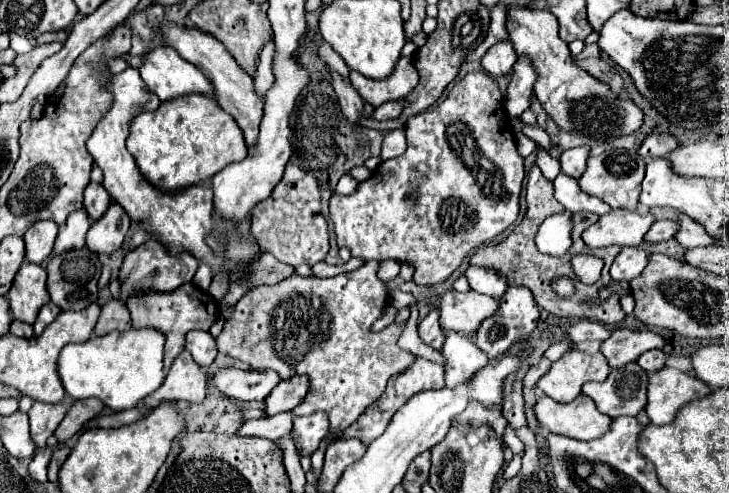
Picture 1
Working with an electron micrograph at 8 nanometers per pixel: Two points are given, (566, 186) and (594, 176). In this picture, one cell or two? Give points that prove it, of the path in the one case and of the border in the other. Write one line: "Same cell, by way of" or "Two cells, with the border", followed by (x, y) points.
Two cells, with the border (579, 180), (579, 185), (585, 193), (602, 199), (605, 203), (608, 203), (608, 206), (611, 206), (612, 210)

